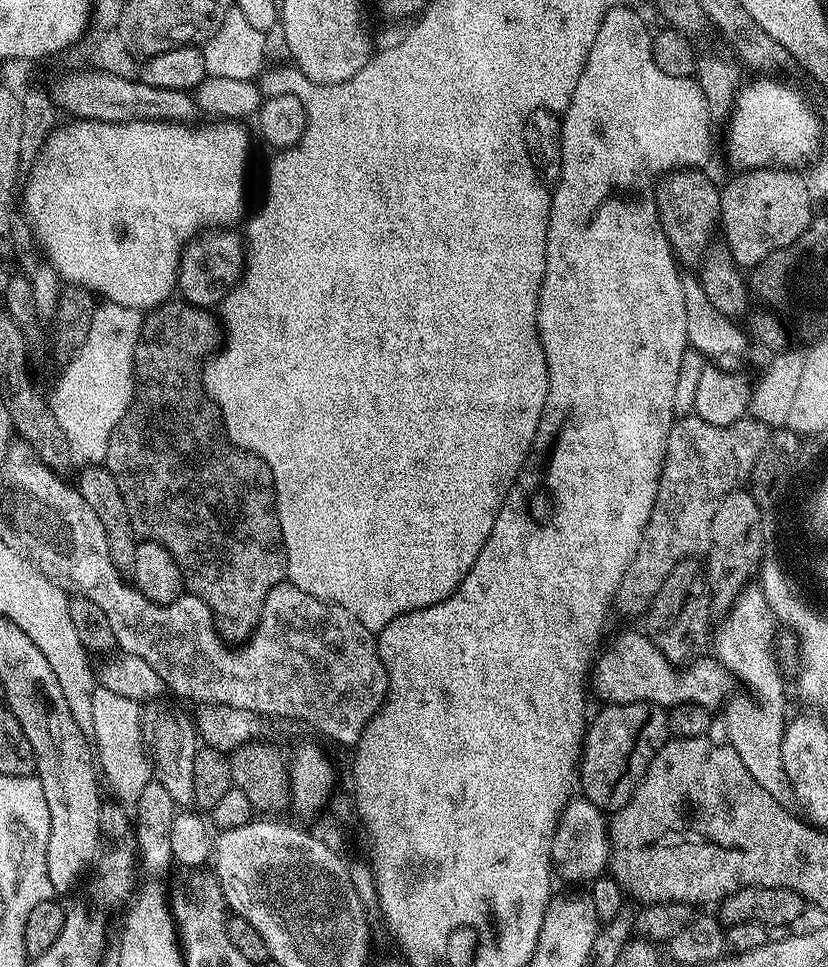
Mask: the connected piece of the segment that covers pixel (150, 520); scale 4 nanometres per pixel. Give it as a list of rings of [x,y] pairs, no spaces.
[[[187,302],[176,303],[161,304],[159,308],[151,309],[143,317],[134,357],[134,372],[138,377],[139,384],[138,403],[120,421],[114,435],[109,439],[103,467],[108,469],[108,473],[118,484],[118,490],[126,502],[132,535],[140,540],[153,540],[162,546],[166,546],[166,550],[170,550],[170,554],[179,562],[180,570],[184,574],[184,588],[204,603],[205,609],[210,613],[216,625],[219,639],[229,645],[239,646],[245,643],[251,636],[252,631],[260,625],[266,594],[270,594],[272,587],[281,583],[286,576],[288,558],[284,555],[284,539],[280,529],[280,514],[278,511],[278,493],[270,466],[266,466],[262,457],[253,456],[229,443],[226,439],[224,425],[220,419],[220,409],[206,398],[201,365],[217,351],[218,345],[221,343],[222,328],[217,317],[207,308],[198,308],[196,305]]]

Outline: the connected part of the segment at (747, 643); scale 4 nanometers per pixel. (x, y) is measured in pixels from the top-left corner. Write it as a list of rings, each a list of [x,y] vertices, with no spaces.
[[[749,586],[737,596],[736,600],[727,609],[728,617],[720,628],[720,633],[715,633],[714,648],[716,644],[715,659],[724,665],[729,673],[732,672],[746,684],[760,700],[732,700],[729,699],[723,705],[724,720],[728,723],[727,743],[746,762],[746,768],[750,774],[754,774],[754,780],[762,786],[780,804],[787,805],[793,799],[792,787],[788,785],[788,779],[784,773],[784,762],[782,758],[782,746],[784,745],[784,729],[786,727],[786,715],[784,716],[784,680],[780,677],[780,668],[776,665],[776,658],[772,654],[772,643],[776,640],[776,628],[778,621],[775,614],[770,610],[766,598],[760,593],[759,587]]]

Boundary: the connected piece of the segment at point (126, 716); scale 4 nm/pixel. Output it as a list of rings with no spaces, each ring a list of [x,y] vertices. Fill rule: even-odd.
[[[98,686],[92,691],[90,734],[95,757],[96,754],[98,756],[96,762],[103,777],[105,774],[107,782],[116,792],[115,799],[124,806],[134,806],[152,780],[152,768],[149,760],[144,757],[144,748],[141,744],[142,726],[138,708],[140,706],[137,701],[123,698],[112,690]]]

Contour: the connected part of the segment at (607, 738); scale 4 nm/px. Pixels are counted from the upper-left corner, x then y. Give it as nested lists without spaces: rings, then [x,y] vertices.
[[[634,702],[633,704],[608,704],[596,716],[596,721],[587,725],[582,755],[578,765],[578,788],[582,791],[584,799],[592,803],[596,808],[611,814],[626,806],[634,794],[636,785],[639,784],[641,776],[650,766],[652,759],[664,743],[670,739],[668,731],[668,714],[658,704],[647,704],[646,702]]]

